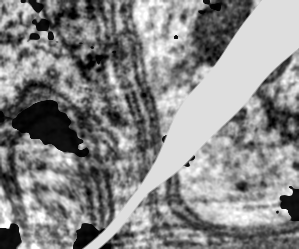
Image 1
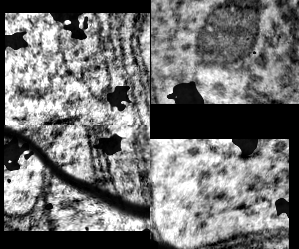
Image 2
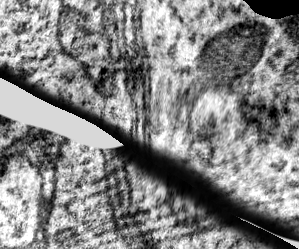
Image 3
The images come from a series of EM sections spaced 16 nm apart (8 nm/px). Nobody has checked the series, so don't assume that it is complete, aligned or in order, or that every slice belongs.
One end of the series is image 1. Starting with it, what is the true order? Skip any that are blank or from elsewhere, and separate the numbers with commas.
1, 3, 2

